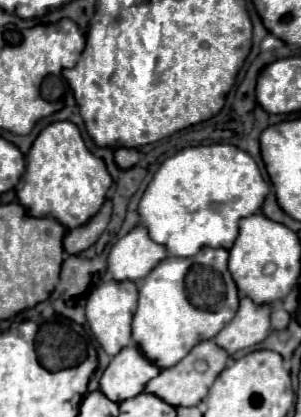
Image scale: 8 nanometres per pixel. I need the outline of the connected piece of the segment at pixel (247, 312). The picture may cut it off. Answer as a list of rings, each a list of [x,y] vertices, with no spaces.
[[[241,297],[235,319],[227,327],[223,327],[223,331],[219,331],[213,341],[229,355],[237,353],[239,349],[253,347],[269,335],[269,313],[269,305],[257,305],[251,299]]]

